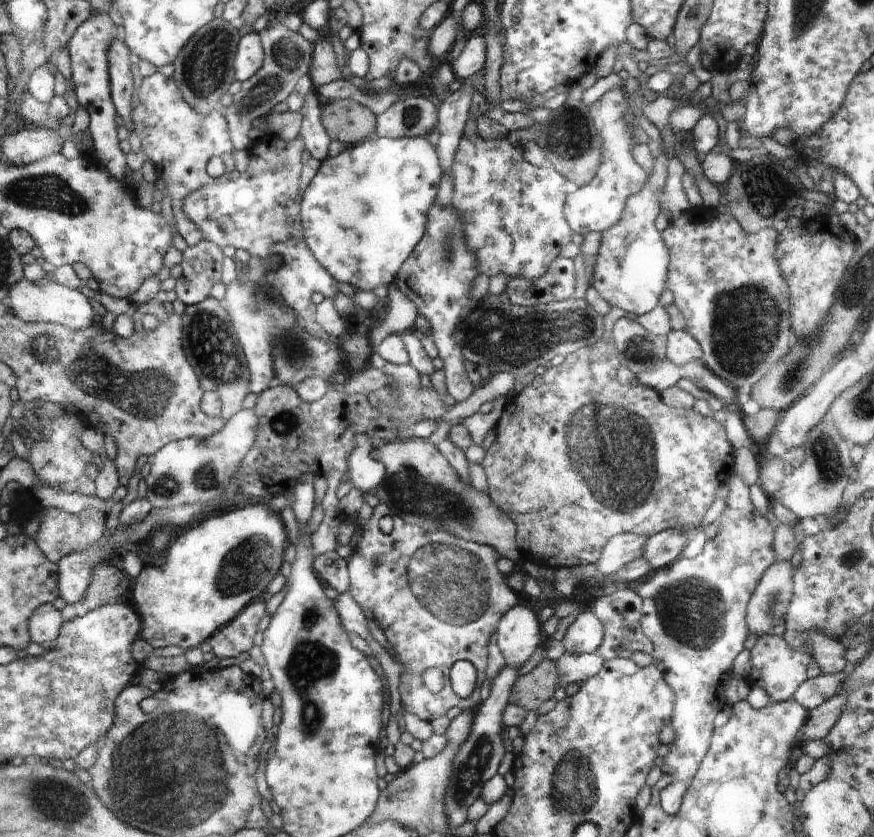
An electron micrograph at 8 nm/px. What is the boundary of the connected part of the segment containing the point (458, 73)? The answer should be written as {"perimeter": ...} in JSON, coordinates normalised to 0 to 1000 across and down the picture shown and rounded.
{"perimeter":[[[540,43],[532,50],[529,63],[522,72],[515,76],[519,84],[521,91],[527,96],[540,93],[542,88],[551,85],[556,72],[556,54],[554,44]]]}

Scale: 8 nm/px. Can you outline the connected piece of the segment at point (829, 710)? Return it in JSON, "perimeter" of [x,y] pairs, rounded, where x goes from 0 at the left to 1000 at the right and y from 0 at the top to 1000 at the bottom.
{"perimeter":[[[961,828],[949,834],[934,847],[929,847],[920,870],[922,873],[921,884],[944,882],[970,842],[969,834]]]}

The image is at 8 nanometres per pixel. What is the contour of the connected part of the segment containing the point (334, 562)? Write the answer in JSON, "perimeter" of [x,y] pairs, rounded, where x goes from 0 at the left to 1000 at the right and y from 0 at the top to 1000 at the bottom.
{"perimeter":[[[384,658],[374,659],[362,665],[359,668],[359,681],[370,694],[374,695],[375,701],[383,703],[388,710],[399,707],[400,697],[397,673]]]}

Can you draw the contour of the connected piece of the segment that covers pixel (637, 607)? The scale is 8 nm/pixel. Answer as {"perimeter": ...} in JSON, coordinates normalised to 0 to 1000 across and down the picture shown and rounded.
{"perimeter":[[[713,699],[706,703],[700,710],[693,710],[684,714],[677,720],[675,729],[682,735],[690,748],[691,762],[681,780],[690,786],[691,790],[711,785],[719,787],[728,777],[737,779],[737,781],[746,781],[746,767],[735,755],[733,736],[735,736],[736,717],[733,712],[728,710],[725,703]]]}

